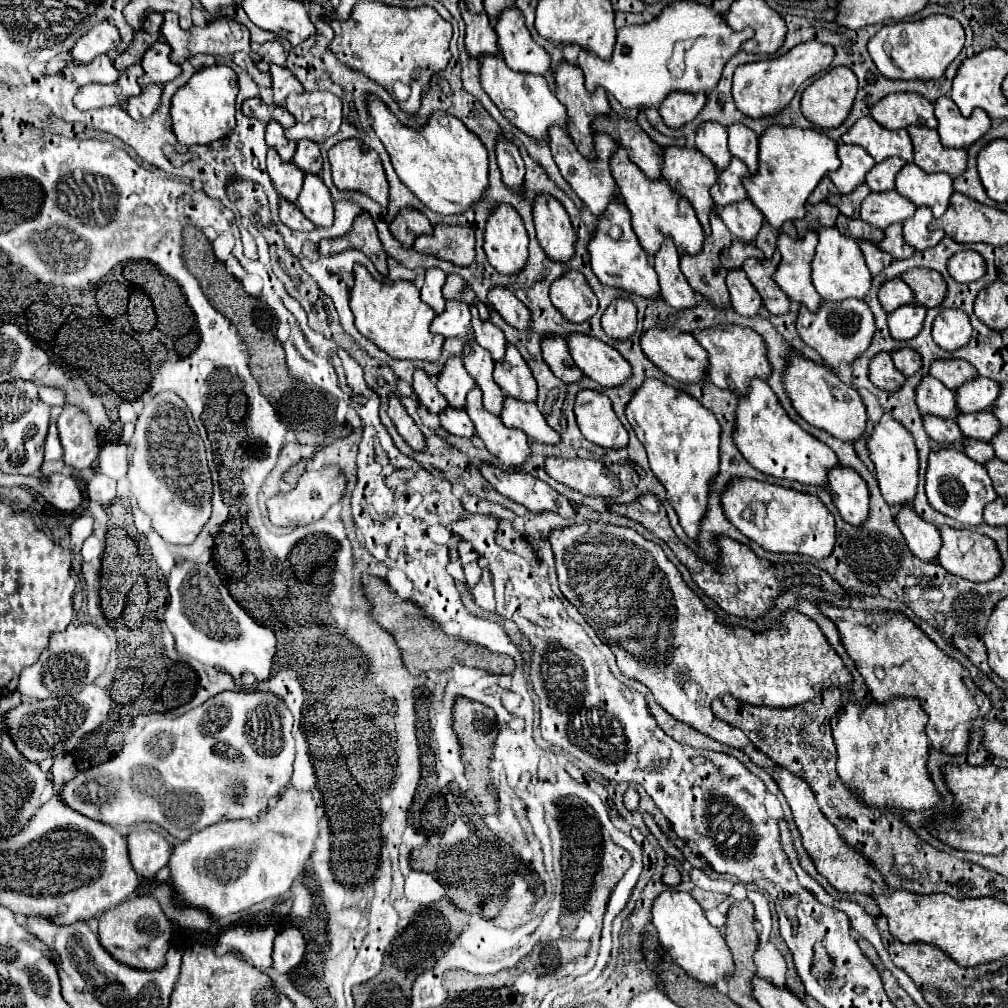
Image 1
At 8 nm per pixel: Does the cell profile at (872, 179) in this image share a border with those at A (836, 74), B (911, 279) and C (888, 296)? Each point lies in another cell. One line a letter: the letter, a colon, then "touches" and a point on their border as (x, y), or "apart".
A: apart
B: apart
C: apart

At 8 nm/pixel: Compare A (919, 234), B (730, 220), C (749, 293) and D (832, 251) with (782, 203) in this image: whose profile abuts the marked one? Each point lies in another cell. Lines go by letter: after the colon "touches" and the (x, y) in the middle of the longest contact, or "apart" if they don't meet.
A: apart
B: touches (756, 207)
C: apart
D: apart

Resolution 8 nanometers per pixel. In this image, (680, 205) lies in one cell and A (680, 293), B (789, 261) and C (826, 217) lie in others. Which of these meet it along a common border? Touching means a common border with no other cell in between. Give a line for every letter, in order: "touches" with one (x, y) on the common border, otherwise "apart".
A: touches (673, 243)
B: apart
C: apart

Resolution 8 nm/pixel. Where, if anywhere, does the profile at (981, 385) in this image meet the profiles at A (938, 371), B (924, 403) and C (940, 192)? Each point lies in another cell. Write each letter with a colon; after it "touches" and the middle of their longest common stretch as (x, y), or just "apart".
A: touches (965, 382)
B: touches (955, 402)
C: apart

